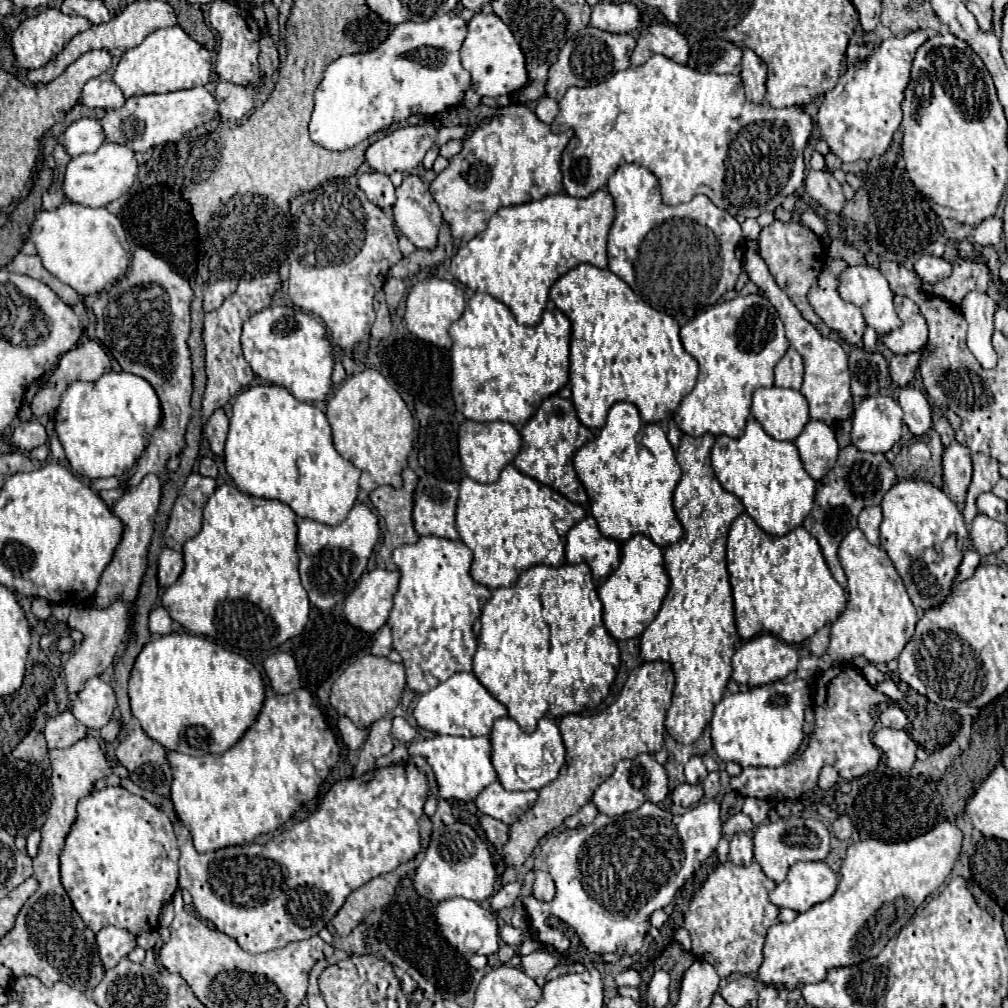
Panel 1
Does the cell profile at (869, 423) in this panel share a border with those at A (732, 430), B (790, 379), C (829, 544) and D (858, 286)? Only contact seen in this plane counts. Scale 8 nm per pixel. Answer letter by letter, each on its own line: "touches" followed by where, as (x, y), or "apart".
A: apart
B: apart
C: touches (865, 451)
D: apart

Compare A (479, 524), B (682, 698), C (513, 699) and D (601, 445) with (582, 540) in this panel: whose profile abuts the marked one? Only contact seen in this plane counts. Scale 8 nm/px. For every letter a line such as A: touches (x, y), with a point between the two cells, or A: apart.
A: touches (567, 533)
B: apart
C: touches (587, 566)
D: touches (601, 531)

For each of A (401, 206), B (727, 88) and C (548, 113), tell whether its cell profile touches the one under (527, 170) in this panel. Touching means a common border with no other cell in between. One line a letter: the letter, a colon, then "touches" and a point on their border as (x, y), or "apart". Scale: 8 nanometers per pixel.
A: touches (436, 202)
B: touches (562, 152)
C: touches (539, 119)

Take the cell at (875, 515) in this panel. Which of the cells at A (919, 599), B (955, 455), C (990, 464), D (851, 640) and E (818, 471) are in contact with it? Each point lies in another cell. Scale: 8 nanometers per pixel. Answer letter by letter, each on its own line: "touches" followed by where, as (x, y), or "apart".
A: touches (880, 524)
B: apart
C: apart
D: touches (866, 538)
E: apart

